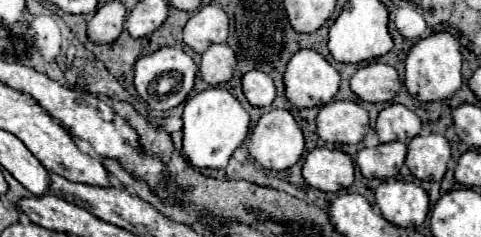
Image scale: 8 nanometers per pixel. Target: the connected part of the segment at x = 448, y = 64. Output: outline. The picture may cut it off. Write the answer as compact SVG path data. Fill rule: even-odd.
M434 33L426 39L420 39L406 57L406 71L404 71L404 85L412 97L420 103L434 103L450 99L462 85L462 53L458 41L450 33Z

